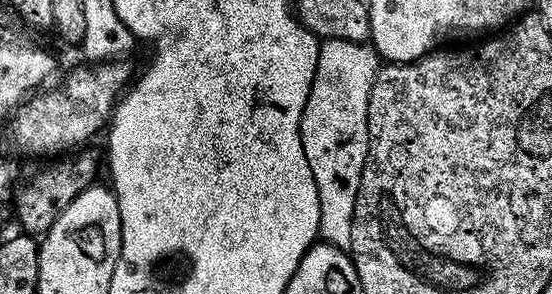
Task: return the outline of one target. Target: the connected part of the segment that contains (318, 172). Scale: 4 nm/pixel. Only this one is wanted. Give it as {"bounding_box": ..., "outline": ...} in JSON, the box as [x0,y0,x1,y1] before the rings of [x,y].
{"bounding_box":[300,39,380,252],"outline":[[[339,39],[325,40],[318,48],[316,77],[312,77],[312,89],[300,121],[304,157],[308,157],[308,169],[312,169],[316,193],[320,197],[318,229],[321,238],[344,252],[349,252],[352,245],[356,193],[370,144],[368,97],[379,66],[380,56],[373,46]]]}

